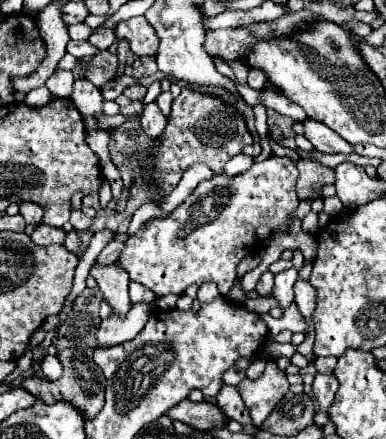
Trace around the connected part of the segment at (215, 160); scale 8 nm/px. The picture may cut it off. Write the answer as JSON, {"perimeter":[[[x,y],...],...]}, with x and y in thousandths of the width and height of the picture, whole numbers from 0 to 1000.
{"perimeter":[[[474,203],[469,216],[448,230],[443,262],[433,271],[433,289],[407,317],[412,344],[396,362],[396,394],[386,412],[412,421],[412,444],[402,458],[443,440],[443,431],[469,412],[479,385],[500,371],[531,371],[552,394],[578,394],[583,371],[619,353],[635,330],[655,326],[650,303],[635,289],[630,267],[593,239],[567,226],[505,212],[495,203]]]}

